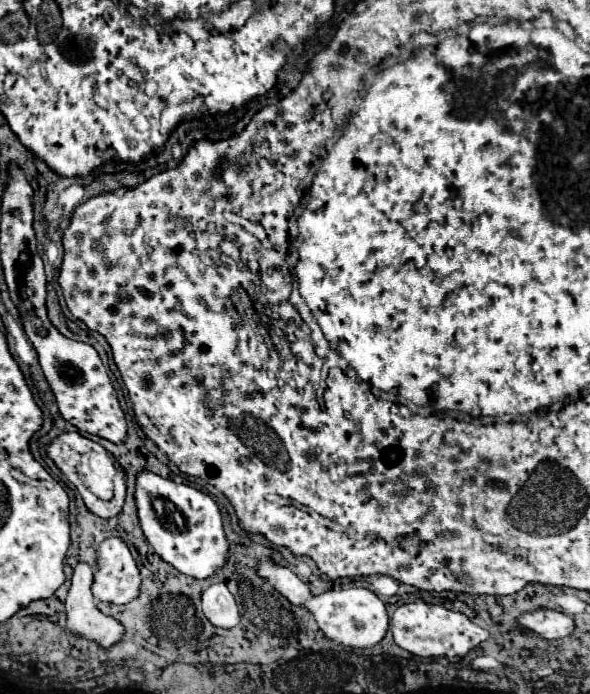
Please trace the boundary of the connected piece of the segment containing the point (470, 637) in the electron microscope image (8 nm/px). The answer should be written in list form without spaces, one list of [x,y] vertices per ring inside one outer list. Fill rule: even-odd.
[[[424,601],[398,607],[390,619],[390,629],[392,629],[396,645],[400,645],[402,649],[406,649],[406,651],[410,651],[422,659],[435,659],[442,657],[442,655],[447,658],[463,657],[478,643],[488,639],[486,629],[472,623],[466,615],[450,611],[442,605],[430,605]]]

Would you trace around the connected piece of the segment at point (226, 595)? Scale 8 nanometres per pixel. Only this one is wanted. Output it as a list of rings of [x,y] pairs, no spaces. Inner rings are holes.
[[[214,583],[202,593],[202,609],[214,627],[232,629],[240,621],[238,605],[224,583]]]

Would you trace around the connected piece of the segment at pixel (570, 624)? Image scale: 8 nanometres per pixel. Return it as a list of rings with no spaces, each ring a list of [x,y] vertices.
[[[554,609],[524,613],[524,617],[520,617],[520,625],[524,625],[524,629],[532,629],[536,635],[544,639],[562,639],[574,631],[574,621],[568,615]]]

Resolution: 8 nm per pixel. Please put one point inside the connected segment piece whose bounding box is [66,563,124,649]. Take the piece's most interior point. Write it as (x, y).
(82, 618)

